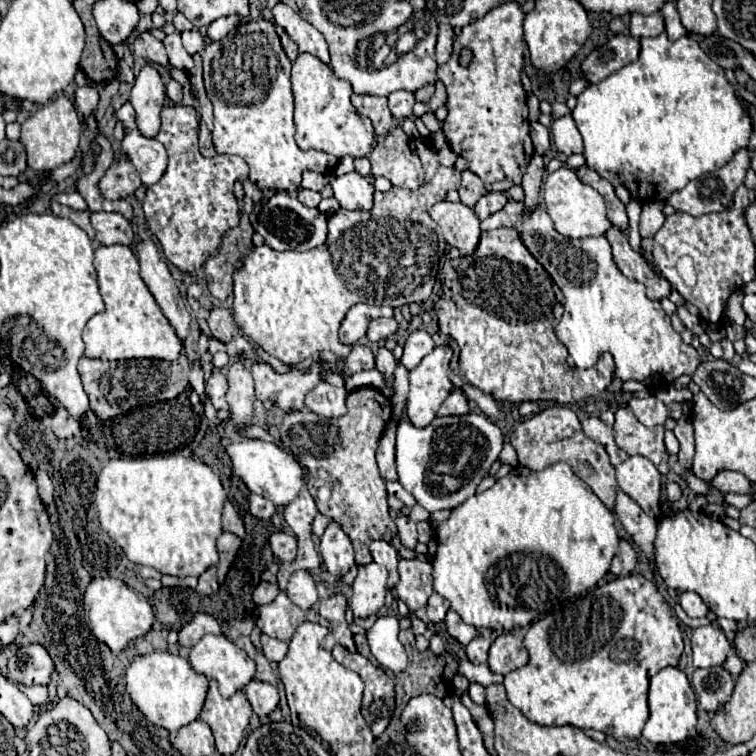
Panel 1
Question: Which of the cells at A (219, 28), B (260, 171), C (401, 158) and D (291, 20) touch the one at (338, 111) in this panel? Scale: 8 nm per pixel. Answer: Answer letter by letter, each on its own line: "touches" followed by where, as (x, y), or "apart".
A: apart
B: touches (294, 124)
C: touches (371, 146)
D: touches (314, 55)

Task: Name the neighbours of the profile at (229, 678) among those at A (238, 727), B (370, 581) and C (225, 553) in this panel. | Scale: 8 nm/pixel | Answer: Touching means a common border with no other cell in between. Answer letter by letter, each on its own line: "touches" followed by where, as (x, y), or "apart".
A: touches (220, 692)
B: apart
C: apart

